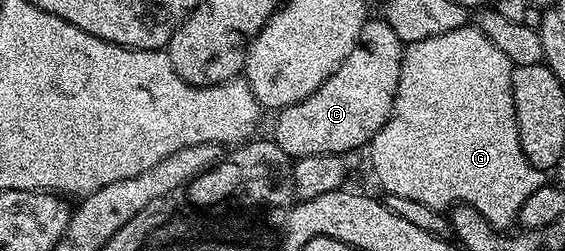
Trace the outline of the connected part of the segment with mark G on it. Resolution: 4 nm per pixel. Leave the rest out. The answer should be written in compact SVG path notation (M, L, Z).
M461 25L453 31L443 30L439 35L431 35L425 39L419 39L407 44L402 57L402 73L398 77L398 89L394 97L394 105L386 125L378 129L378 133L372 138L372 142L366 148L366 154L372 158L372 171L376 179L385 188L387 194L397 194L398 197L410 198L420 201L423 205L430 206L433 210L443 212L455 204L473 206L482 217L497 229L508 229L511 223L515 224L520 217L522 201L534 193L534 189L545 186L545 172L539 171L530 161L526 161L526 153L522 153L522 141L516 124L514 113L514 97L512 96L512 63L502 53L502 49L496 48L489 39L474 25Z

